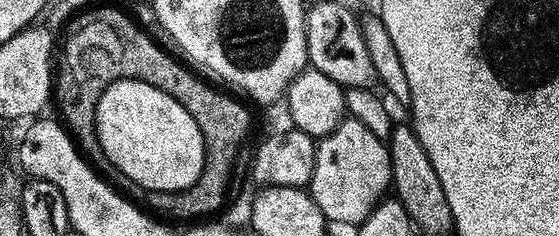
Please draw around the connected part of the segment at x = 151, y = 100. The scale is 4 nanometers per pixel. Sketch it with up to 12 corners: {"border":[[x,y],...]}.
{"border":[[153,82],[109,84],[94,111],[103,154],[140,187],[200,177],[206,143]]}

